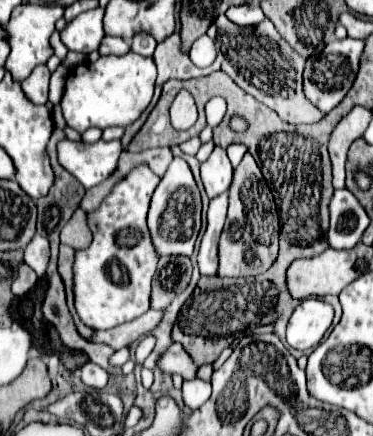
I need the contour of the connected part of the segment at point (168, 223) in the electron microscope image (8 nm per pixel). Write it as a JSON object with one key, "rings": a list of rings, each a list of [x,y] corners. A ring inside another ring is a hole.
{"rings":[[[174,157],[174,161],[170,163],[166,175],[160,179],[160,183],[150,199],[150,211],[146,217],[152,245],[154,245],[154,251],[158,257],[164,257],[164,255],[190,257],[192,255],[194,241],[200,231],[200,211],[202,211],[200,191],[196,187],[192,171],[182,157]]]}

